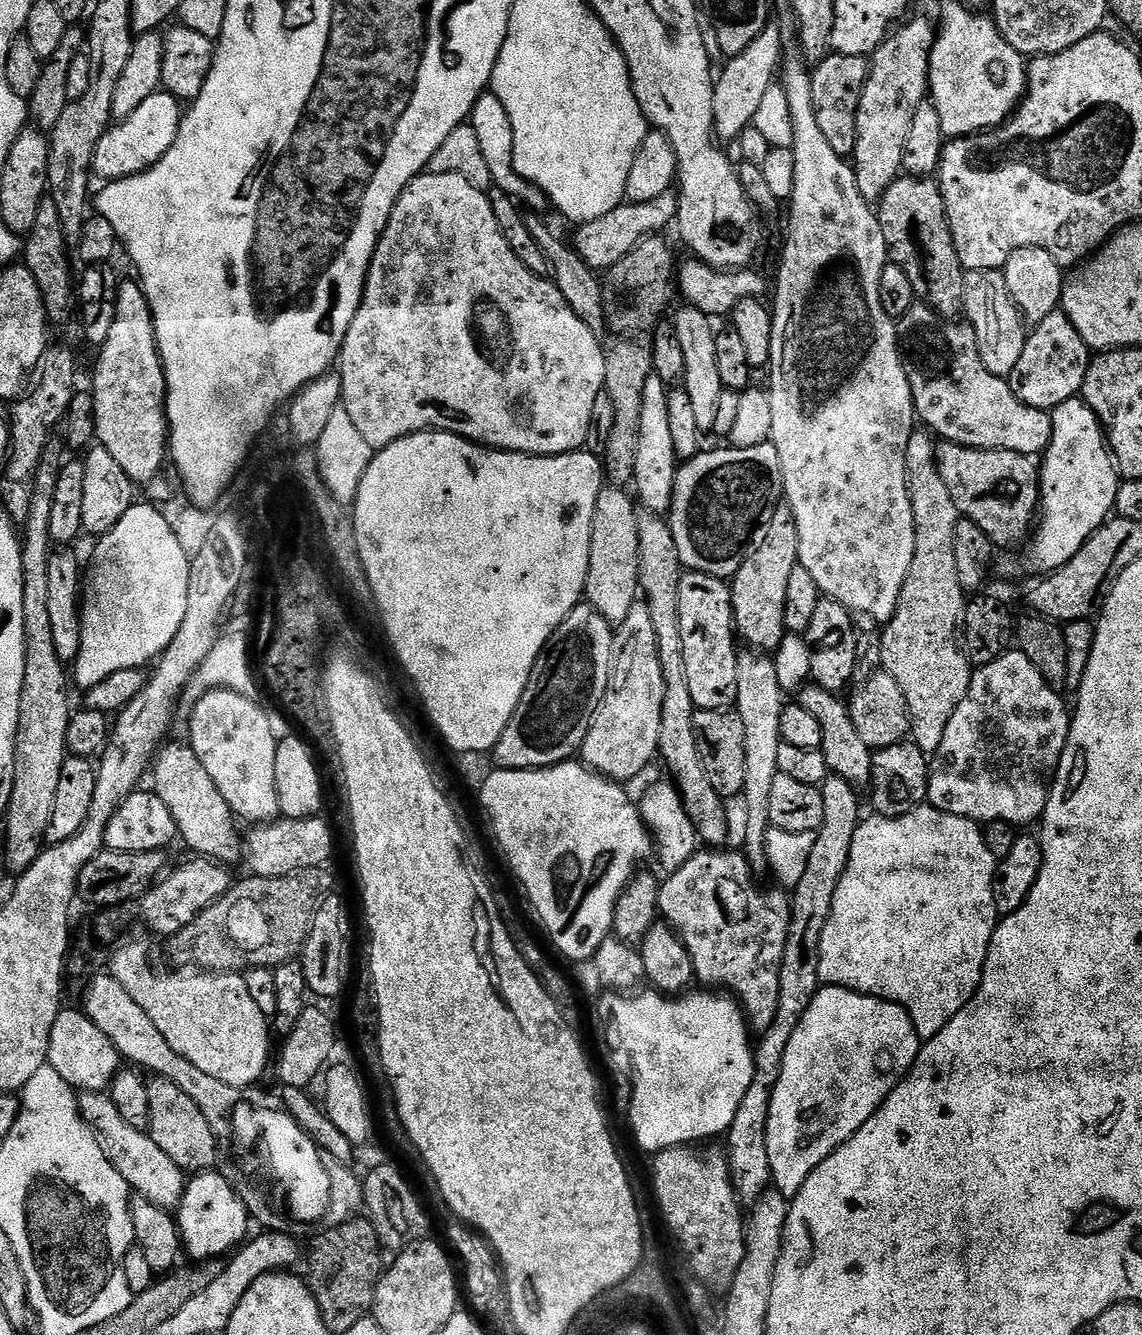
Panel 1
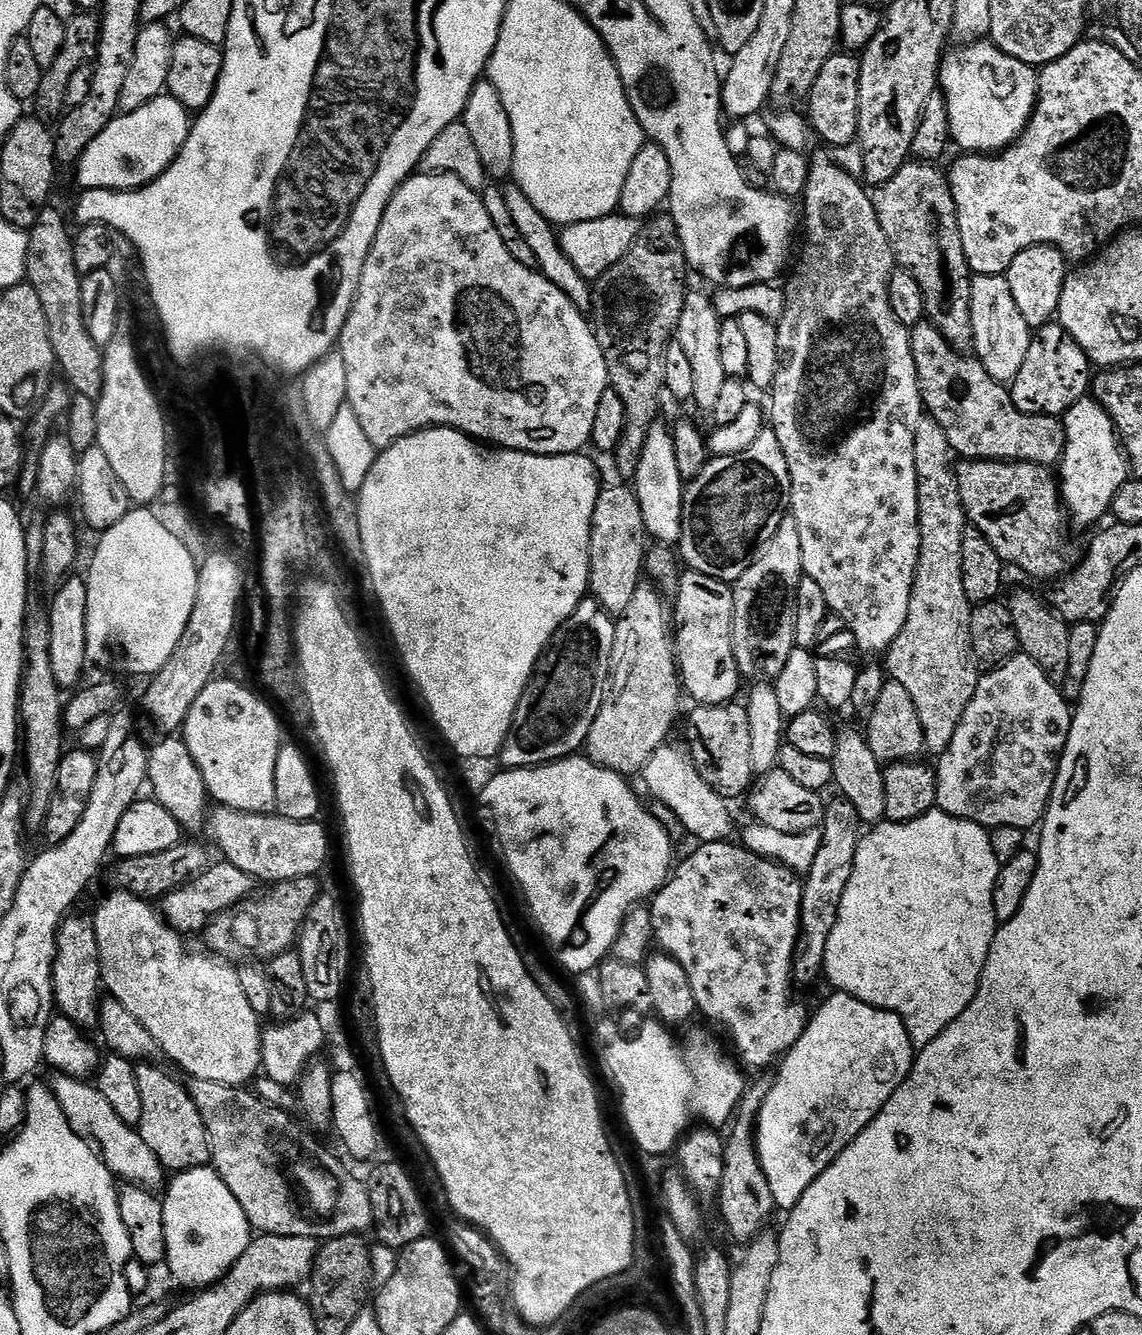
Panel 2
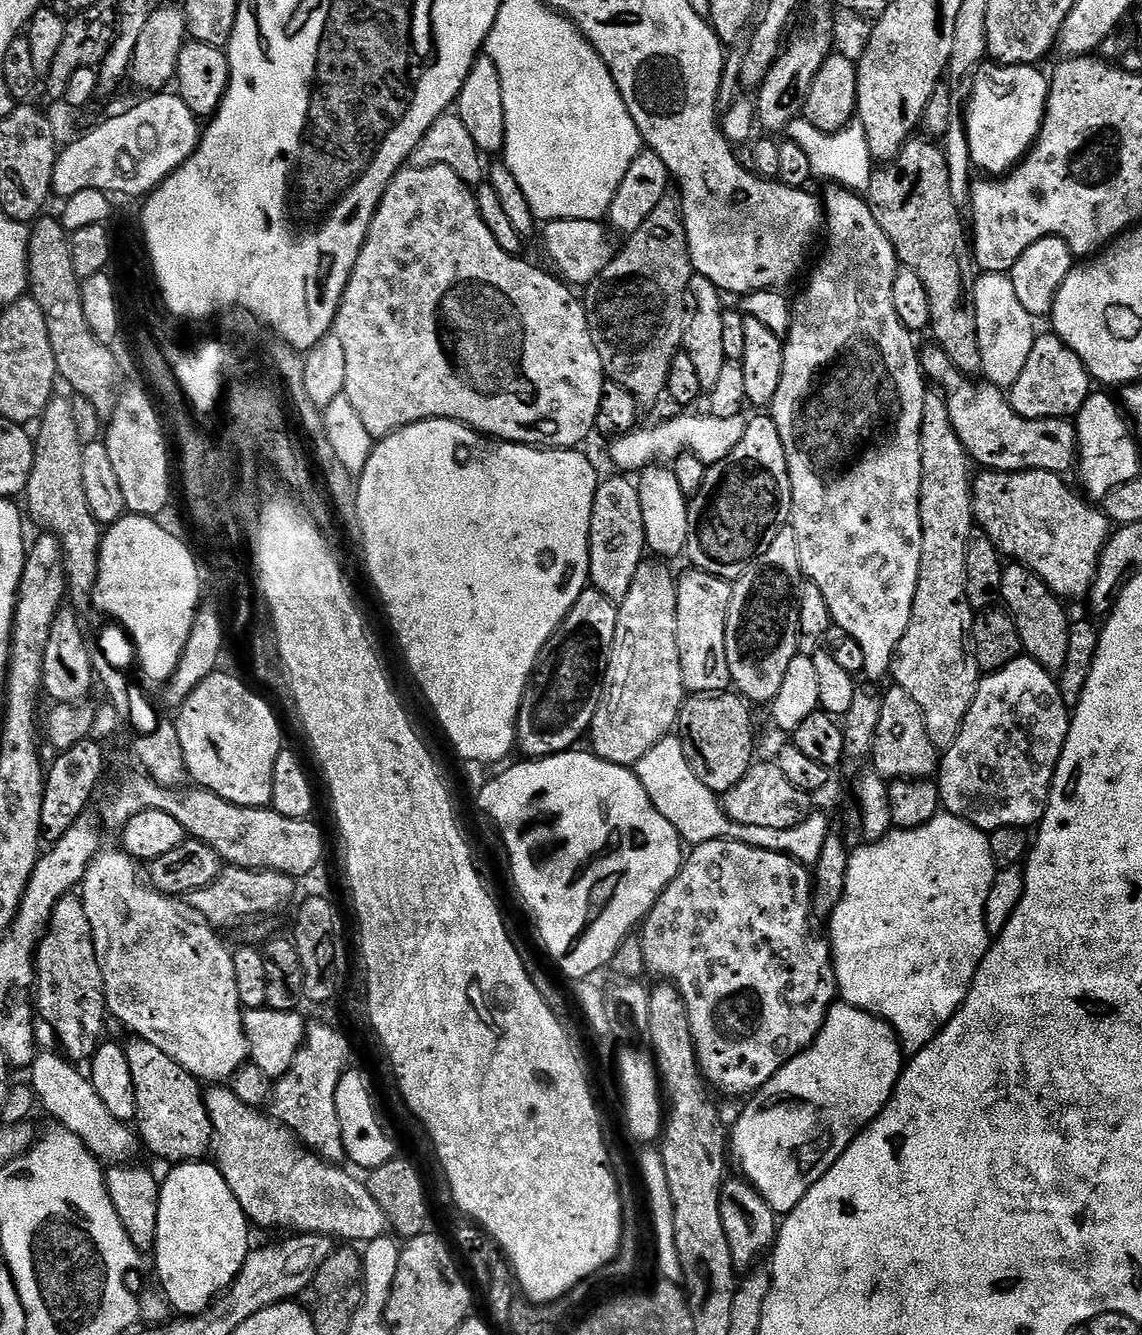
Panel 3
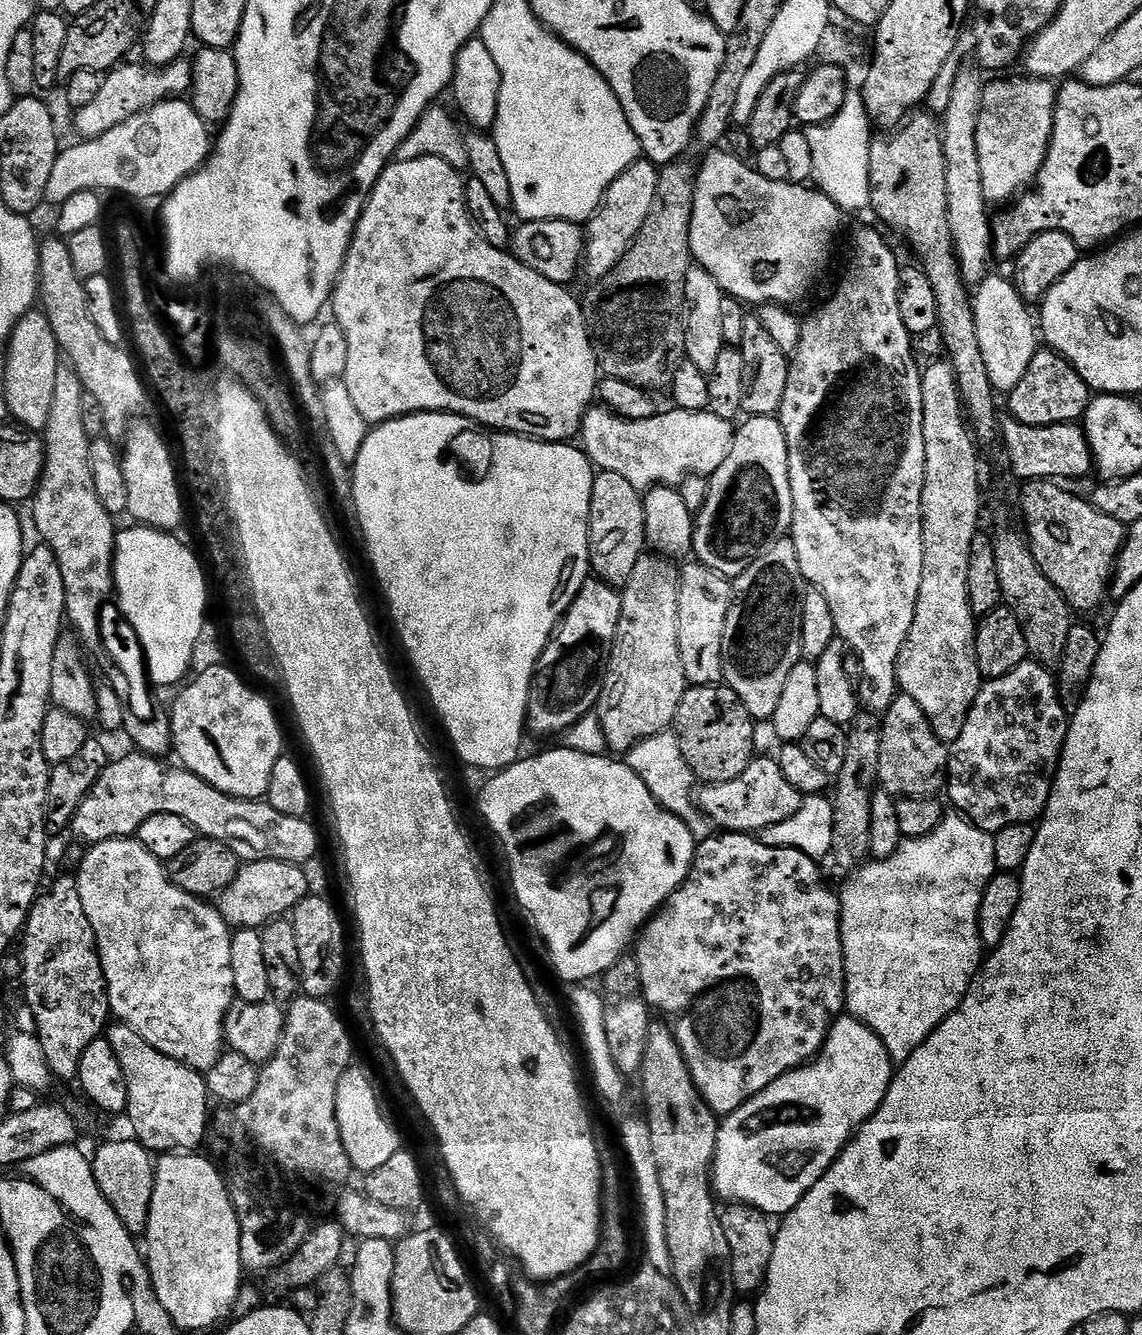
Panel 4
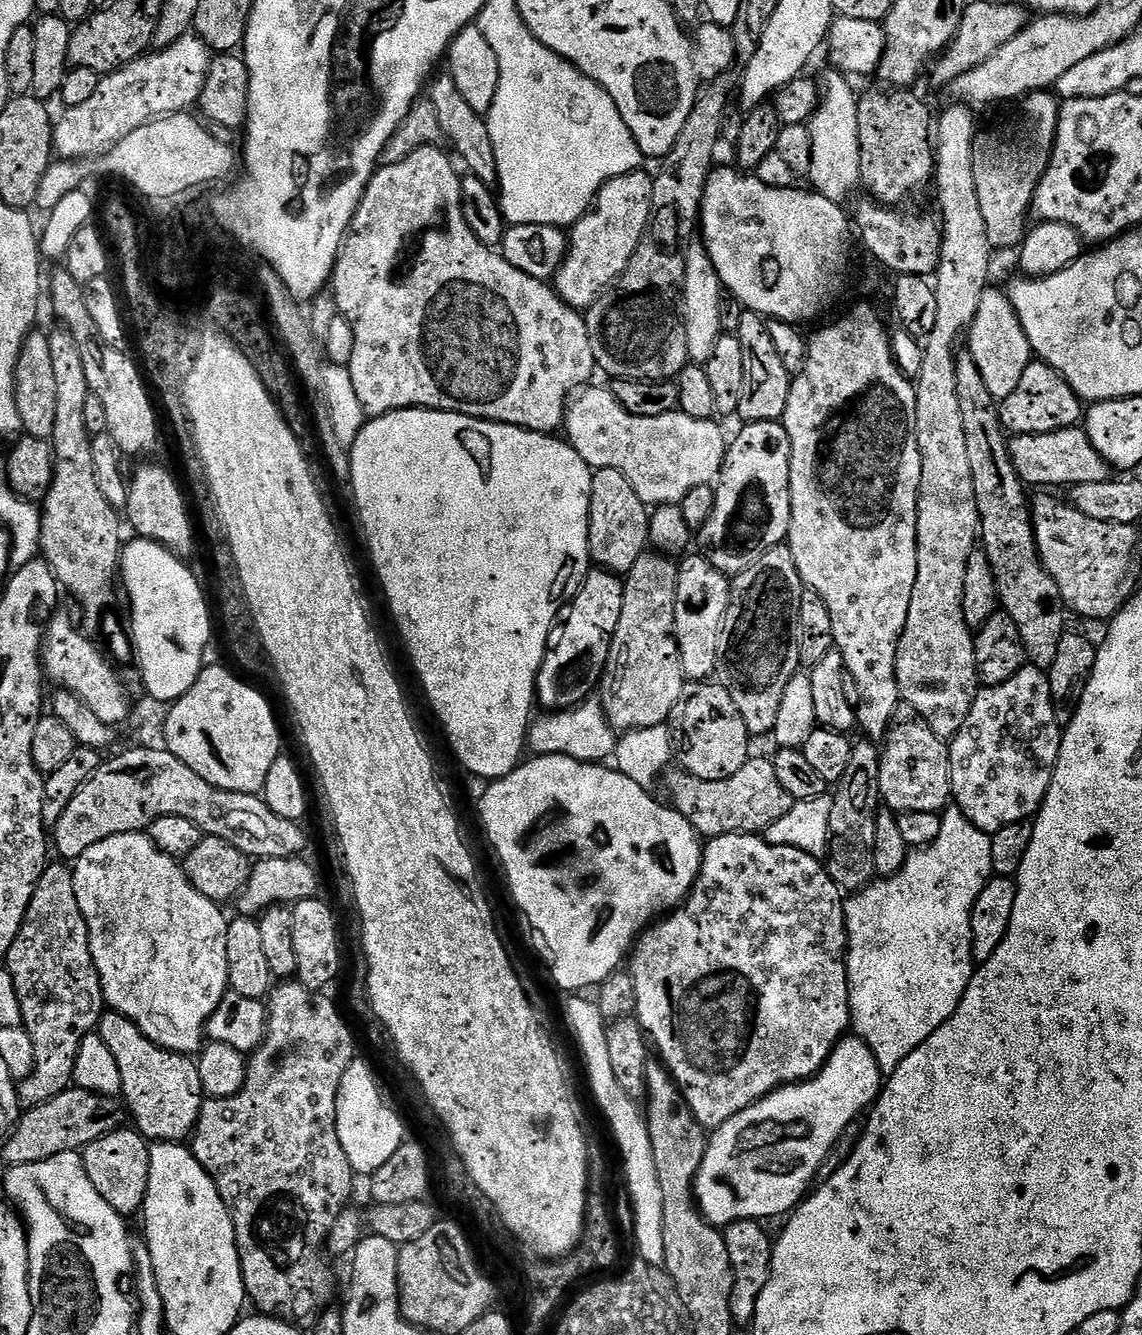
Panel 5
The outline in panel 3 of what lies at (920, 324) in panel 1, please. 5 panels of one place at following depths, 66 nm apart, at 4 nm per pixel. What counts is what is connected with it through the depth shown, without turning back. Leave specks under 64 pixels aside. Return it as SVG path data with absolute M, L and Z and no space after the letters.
M935 346L920 352L920 367L925 377L932 380L942 393L950 410L950 422L968 451L969 457L976 460L984 470L993 472L1025 472L1026 470L1046 470L1068 474L1078 464L1076 425L1071 419L1042 418L1031 420L1022 418L1012 408L1005 389L994 384L979 382L959 372L950 358Z

